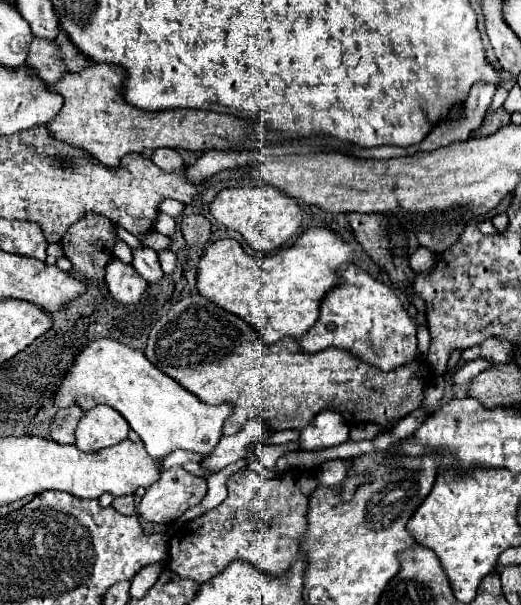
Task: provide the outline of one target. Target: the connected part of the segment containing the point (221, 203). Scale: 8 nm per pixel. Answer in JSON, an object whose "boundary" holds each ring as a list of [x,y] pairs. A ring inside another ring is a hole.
{"boundary":[[[271,185],[233,187],[233,189],[221,189],[217,193],[217,197],[211,203],[211,213],[227,229],[241,233],[253,249],[269,253],[273,249],[279,249],[283,243],[287,243],[297,233],[305,217],[305,207],[301,199],[289,197]]]}

